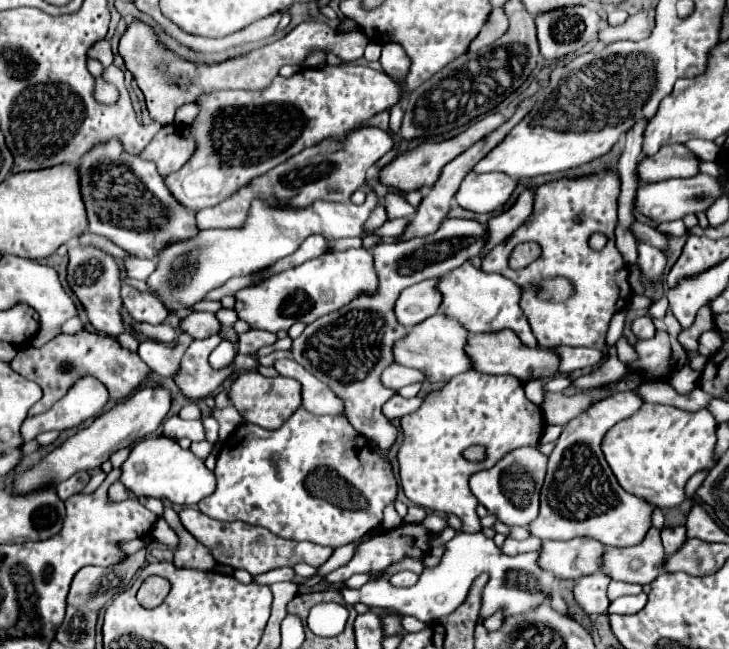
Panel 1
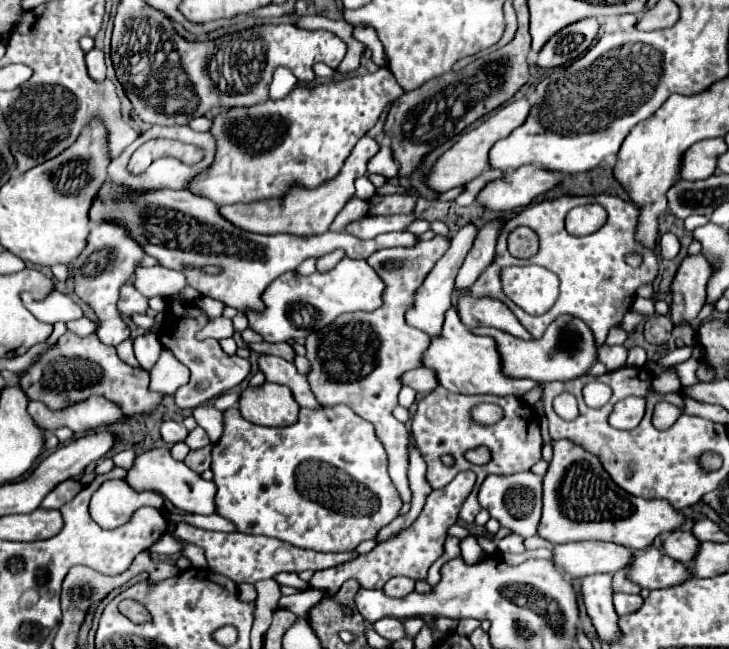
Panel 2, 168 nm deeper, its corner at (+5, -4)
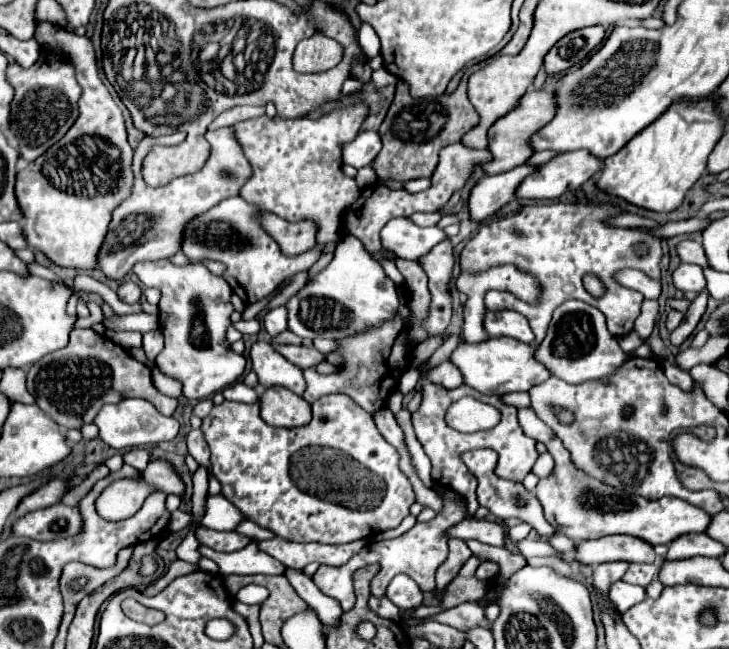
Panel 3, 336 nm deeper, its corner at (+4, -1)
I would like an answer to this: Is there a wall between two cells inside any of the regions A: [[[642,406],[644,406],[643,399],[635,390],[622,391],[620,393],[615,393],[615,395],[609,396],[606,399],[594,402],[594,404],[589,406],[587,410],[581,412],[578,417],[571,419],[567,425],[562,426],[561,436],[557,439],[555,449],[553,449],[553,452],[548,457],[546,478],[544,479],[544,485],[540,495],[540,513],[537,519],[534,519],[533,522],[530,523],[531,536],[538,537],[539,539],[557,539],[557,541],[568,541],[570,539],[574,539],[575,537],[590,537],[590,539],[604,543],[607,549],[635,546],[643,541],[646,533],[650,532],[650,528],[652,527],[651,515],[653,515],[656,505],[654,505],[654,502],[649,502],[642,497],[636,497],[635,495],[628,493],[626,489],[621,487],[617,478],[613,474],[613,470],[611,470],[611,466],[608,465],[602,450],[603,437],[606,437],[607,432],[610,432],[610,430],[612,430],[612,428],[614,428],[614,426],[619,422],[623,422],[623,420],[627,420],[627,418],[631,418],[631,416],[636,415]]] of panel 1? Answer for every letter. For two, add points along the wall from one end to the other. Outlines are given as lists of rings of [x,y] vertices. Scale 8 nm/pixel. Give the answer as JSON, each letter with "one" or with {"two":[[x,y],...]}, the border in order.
{"A":"one"}

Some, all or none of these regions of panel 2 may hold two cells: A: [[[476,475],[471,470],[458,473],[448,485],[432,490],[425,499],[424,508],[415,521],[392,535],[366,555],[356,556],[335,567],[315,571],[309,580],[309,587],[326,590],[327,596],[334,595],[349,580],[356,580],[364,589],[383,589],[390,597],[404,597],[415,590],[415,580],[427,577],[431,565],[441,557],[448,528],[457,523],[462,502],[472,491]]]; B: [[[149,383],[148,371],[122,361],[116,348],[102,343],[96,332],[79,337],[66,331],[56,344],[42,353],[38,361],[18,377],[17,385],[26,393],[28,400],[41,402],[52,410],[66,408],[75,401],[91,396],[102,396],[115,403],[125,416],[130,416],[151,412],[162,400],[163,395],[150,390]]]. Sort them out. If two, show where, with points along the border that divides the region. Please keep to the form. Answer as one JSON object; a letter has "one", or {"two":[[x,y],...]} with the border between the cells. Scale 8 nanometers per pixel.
{"A":{"two":[[414,580],[409,576],[394,575],[383,585],[383,588]]},"B":"one"}

